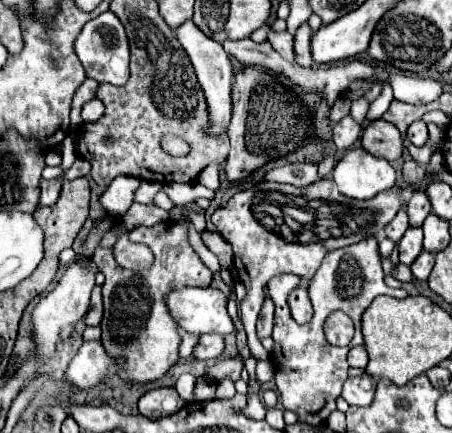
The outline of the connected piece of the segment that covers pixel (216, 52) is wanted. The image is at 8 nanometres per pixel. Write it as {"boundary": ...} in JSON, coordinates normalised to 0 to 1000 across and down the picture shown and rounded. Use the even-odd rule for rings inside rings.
{"boundary":[[[418,44],[409,53],[400,53],[400,62],[387,67],[387,85],[400,99],[400,109],[414,118],[436,182],[454,210],[458,238],[462,238],[462,261],[467,261],[467,293],[462,307],[493,307],[502,303],[507,275],[511,275],[511,192],[515,192],[515,155],[511,155],[511,136],[507,127],[498,127],[498,113],[489,109],[489,99],[462,90],[454,76],[440,72],[440,62]]]}

